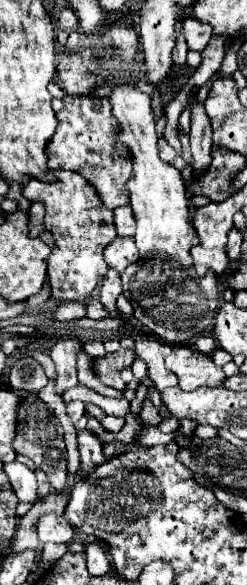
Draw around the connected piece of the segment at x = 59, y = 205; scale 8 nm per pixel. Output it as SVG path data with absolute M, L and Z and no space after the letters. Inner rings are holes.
M75 173L75 179L57 183L41 183L31 179L22 186L22 195L29 201L43 201L47 209L45 225L55 239L55 247L47 259L47 279L51 283L53 297L57 301L85 301L107 273L103 249L117 237L113 211L103 205L95 187L79 177L79 173Z

